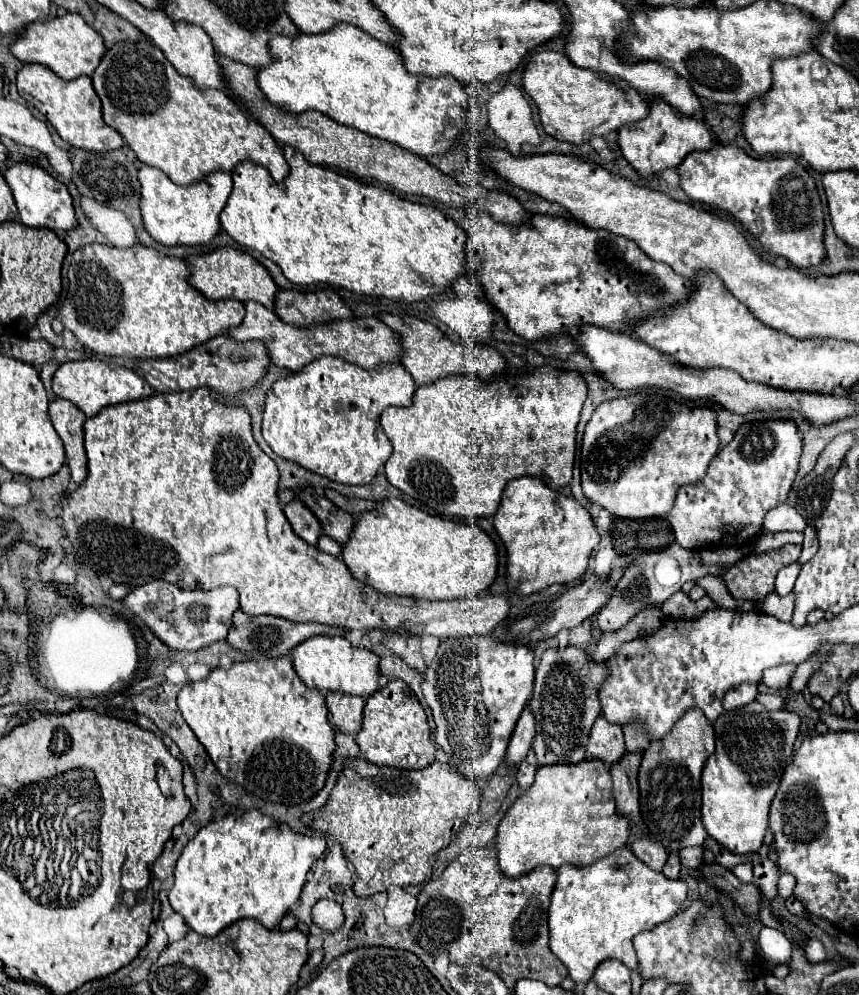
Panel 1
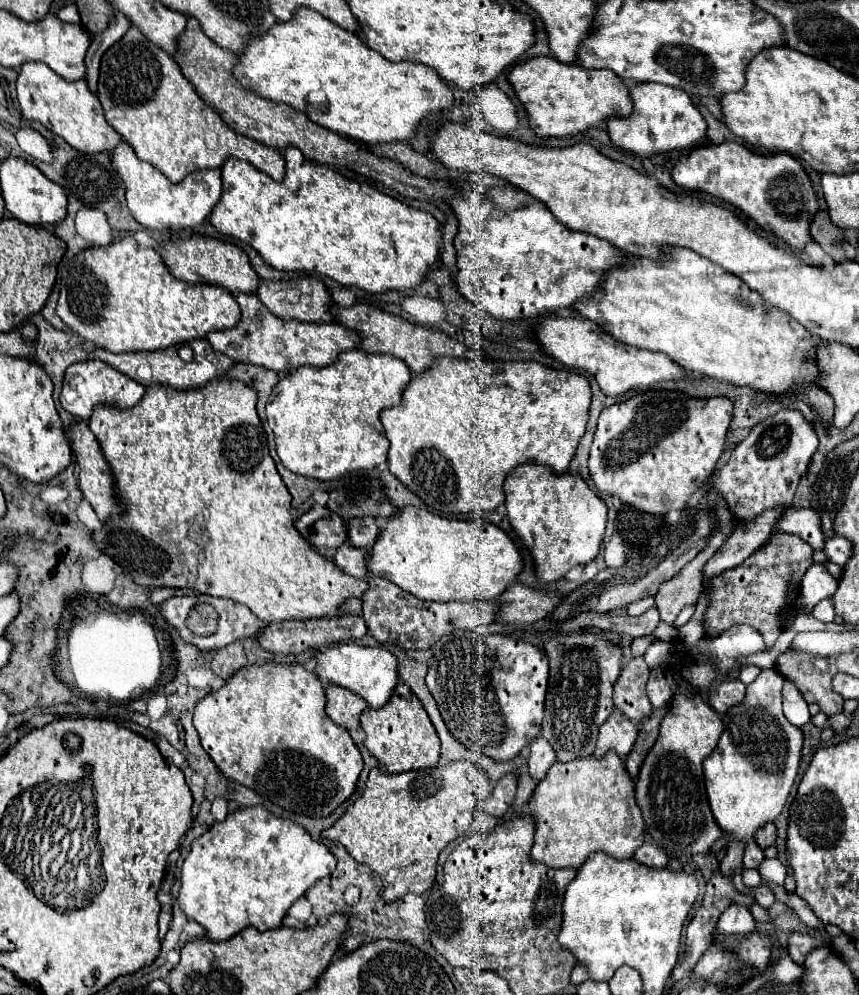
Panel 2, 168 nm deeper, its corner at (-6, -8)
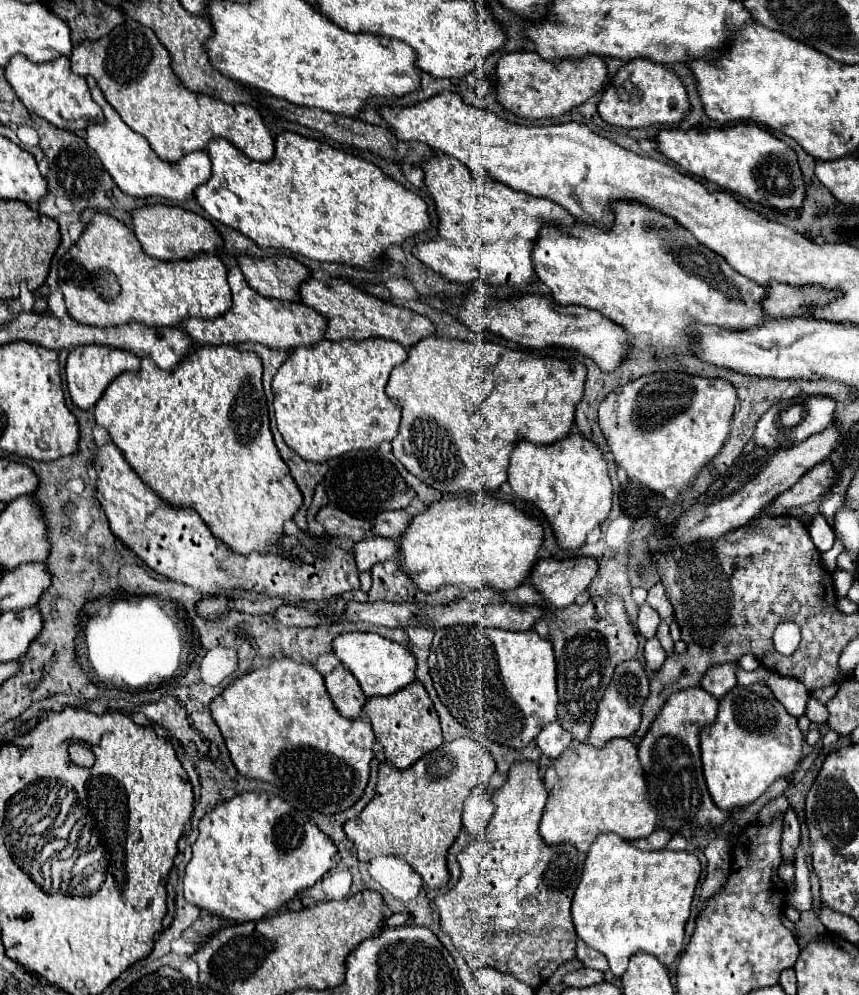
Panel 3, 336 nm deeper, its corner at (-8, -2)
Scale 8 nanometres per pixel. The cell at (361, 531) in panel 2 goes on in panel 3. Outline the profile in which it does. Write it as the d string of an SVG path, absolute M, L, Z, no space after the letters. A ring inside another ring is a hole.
M384 511L384 513L376 515L376 519L372 523L372 531L378 537L398 541L400 535L404 533L404 529L408 527L410 519L412 519L412 515L406 511Z

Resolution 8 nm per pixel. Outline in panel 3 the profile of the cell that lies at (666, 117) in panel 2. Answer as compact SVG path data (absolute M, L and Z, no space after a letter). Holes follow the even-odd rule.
M636 59L626 63L610 81L608 89L604 91L598 113L600 117L614 127L626 127L626 129L640 129L640 127L674 127L680 121L686 119L690 111L688 93L682 85L682 81L676 77L674 71L658 67L652 61Z

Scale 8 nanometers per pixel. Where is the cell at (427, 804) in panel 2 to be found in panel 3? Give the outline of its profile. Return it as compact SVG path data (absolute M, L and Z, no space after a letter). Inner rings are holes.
M460 737L442 743L438 749L416 761L408 769L396 769L388 763L378 767L378 781L372 801L356 819L346 821L344 831L354 843L360 861L376 855L402 857L424 881L438 889L448 883L446 851L462 827L462 803L474 787L486 789L496 763L492 755L474 739Z

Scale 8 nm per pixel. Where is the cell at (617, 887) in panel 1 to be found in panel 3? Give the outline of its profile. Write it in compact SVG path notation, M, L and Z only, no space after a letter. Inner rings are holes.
M606 833L592 843L586 853L582 879L572 899L572 919L578 937L592 949L606 955L610 971L620 977L626 971L628 959L636 951L644 951L660 959L662 965L670 965L684 948L684 923L690 915L692 897L700 879L700 861L688 851L640 851L620 839L618 835Z

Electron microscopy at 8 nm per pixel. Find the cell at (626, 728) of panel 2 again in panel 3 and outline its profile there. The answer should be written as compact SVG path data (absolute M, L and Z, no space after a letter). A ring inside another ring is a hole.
M630 659L630 661L620 663L604 693L604 699L598 705L598 713L592 723L592 731L590 731L590 739L588 739L590 745L604 747L614 737L630 739L636 733L636 729L640 727L640 709L642 709L646 697L648 697L648 677L646 677L646 671L644 671L644 665L640 663L640 659Z

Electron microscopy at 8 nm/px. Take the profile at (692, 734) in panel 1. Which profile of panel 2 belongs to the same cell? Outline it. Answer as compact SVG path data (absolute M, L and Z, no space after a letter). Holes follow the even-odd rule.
M682 691L674 695L670 709L660 723L658 739L636 777L636 803L644 813L648 835L668 855L690 857L706 853L722 835L722 829L710 811L702 771L702 761L714 751L720 735L722 721L700 693Z

